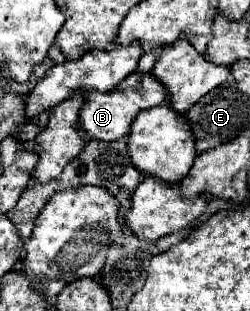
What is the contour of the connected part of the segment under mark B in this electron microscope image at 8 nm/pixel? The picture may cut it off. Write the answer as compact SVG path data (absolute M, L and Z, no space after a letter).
M131 73L127 79L123 79L123 83L119 83L119 87L115 87L115 91L111 91L111 95L99 95L99 91L87 93L85 103L79 111L77 129L85 131L89 141L91 139L117 141L127 135L127 129L131 129L135 115L139 115L141 111L145 111L149 107L163 105L165 101L167 101L167 91L163 91L163 87L159 87L159 83L155 83L155 79L151 79L151 73L147 73L147 75Z

